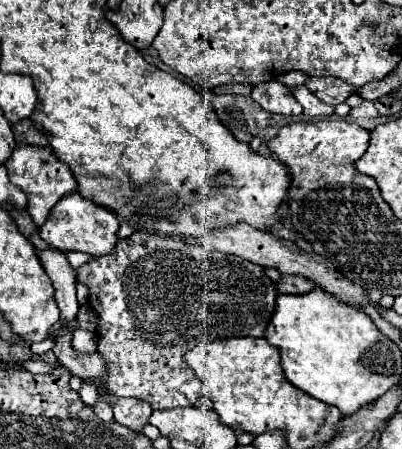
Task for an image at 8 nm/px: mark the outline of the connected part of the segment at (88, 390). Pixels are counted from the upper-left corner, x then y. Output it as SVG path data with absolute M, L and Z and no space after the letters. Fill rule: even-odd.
M83 382L82 388L79 391L79 395L84 404L92 407L98 398L98 393L94 385L87 383L92 383L92 382Z

